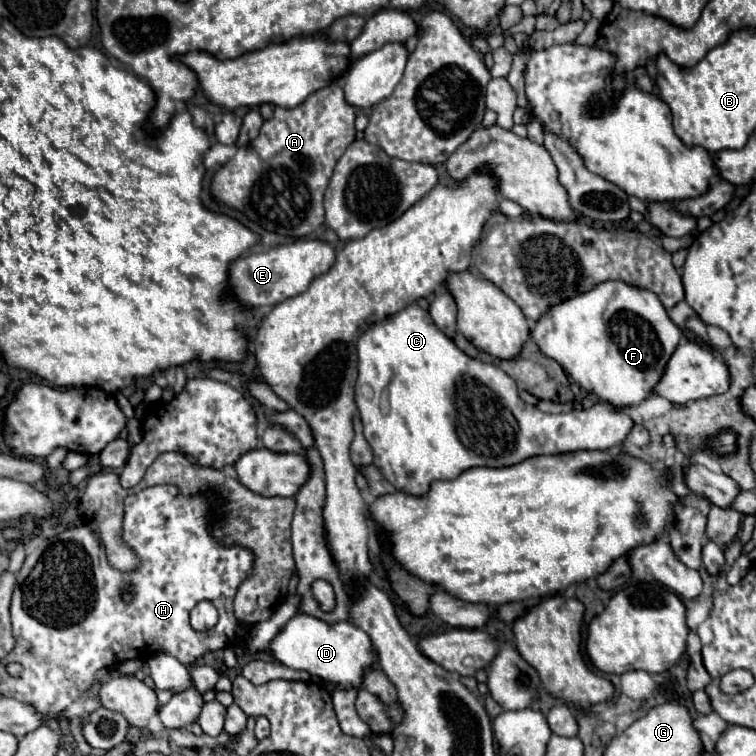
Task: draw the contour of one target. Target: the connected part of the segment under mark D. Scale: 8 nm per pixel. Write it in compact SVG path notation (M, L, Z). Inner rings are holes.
M301 613L289 619L285 629L271 641L271 651L283 665L291 669L305 669L315 677L333 683L337 689L361 689L365 675L377 665L377 653L363 629L349 621L327 625Z

